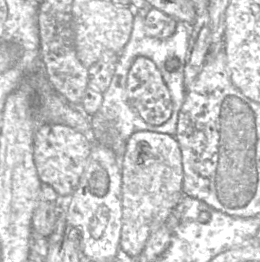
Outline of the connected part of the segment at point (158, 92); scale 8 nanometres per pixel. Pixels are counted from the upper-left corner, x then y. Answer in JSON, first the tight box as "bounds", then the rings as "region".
{"bounds":[127,57,172,124],"region":[[[137,57],[127,75],[129,106],[148,124],[164,124],[172,116],[172,98],[160,71],[149,58]]]}

